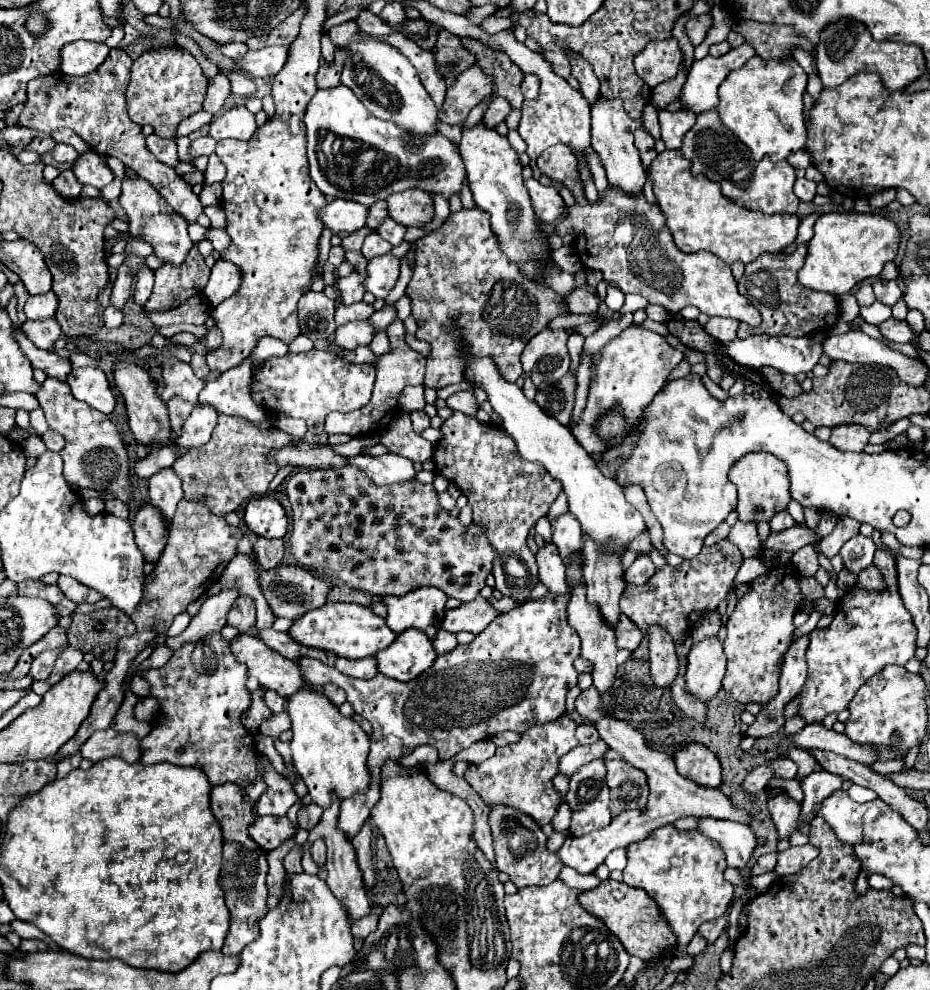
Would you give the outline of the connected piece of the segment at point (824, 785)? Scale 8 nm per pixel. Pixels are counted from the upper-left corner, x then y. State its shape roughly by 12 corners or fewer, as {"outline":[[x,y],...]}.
{"outline":[[828,771],[802,781],[804,801],[798,827],[812,823],[818,805],[842,787],[842,777]]}

